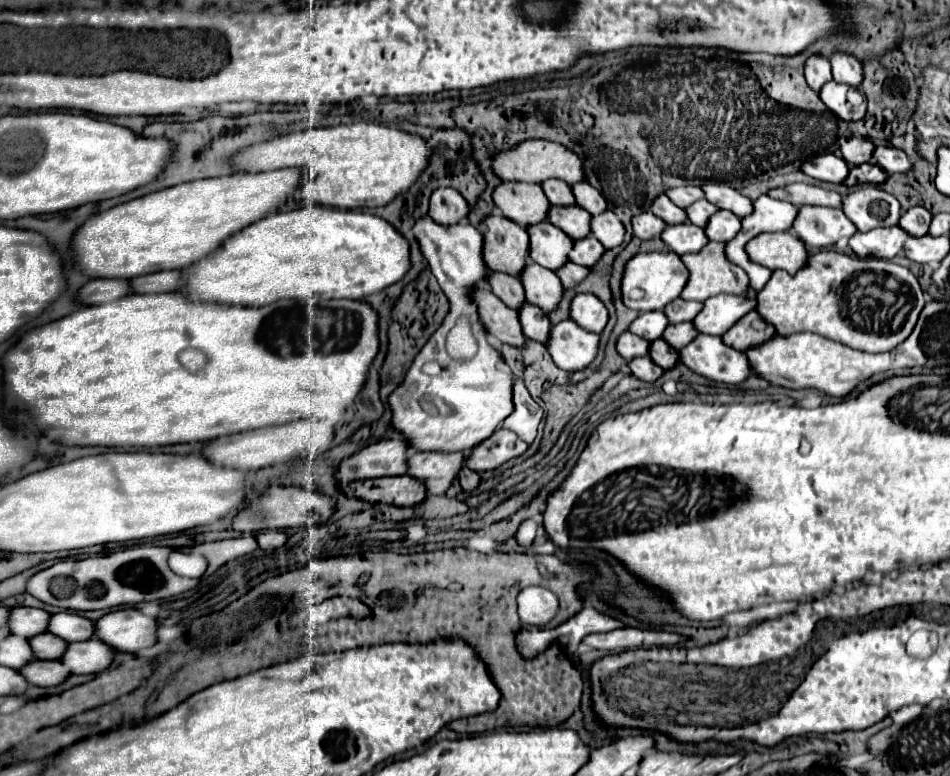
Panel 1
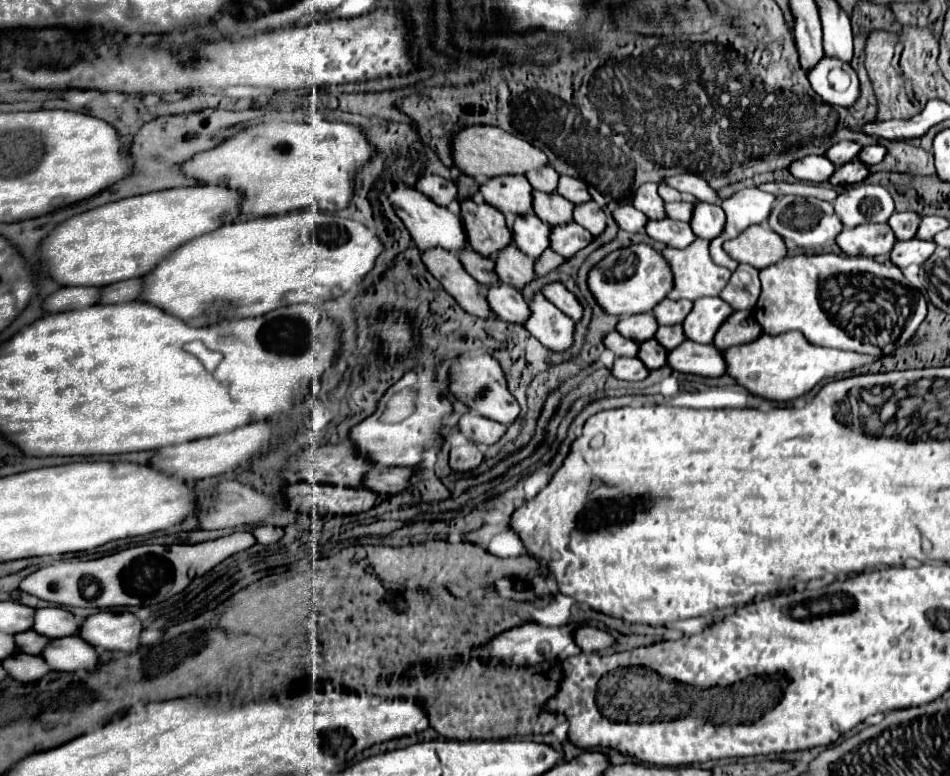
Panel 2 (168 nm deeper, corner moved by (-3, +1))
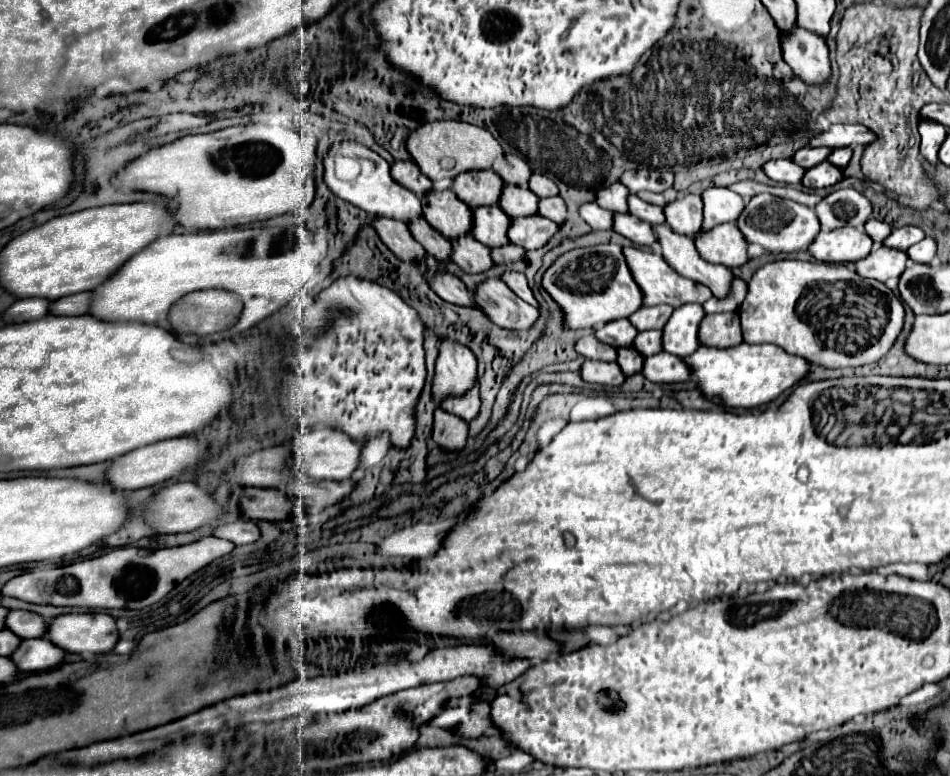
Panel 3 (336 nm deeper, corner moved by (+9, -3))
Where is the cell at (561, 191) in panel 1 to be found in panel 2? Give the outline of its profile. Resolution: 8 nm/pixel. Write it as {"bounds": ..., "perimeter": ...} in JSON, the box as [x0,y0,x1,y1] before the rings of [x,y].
{"bounds":[527,167,559,193],"perimeter":[[[541,167],[541,169],[531,169],[527,171],[527,179],[531,181],[531,185],[537,189],[537,191],[543,191],[543,193],[553,193],[557,191],[557,181],[559,181],[559,175],[553,167]]]}

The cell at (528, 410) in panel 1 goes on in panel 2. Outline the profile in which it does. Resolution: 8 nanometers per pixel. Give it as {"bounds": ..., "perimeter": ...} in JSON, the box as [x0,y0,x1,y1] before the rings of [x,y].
{"bounds":[449,355,521,425],"perimeter":[[[483,355],[475,359],[453,359],[449,367],[449,375],[451,375],[451,391],[455,391],[455,395],[459,395],[459,399],[463,399],[463,403],[467,403],[469,409],[503,425],[511,425],[513,421],[519,419],[521,407],[517,399],[509,393],[507,377],[501,365],[491,355]]]}

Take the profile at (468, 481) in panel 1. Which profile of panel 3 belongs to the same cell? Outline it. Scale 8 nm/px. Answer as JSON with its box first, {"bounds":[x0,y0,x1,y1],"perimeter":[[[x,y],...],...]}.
{"bounds":[433,407,469,449],"perimeter":[[[441,407],[435,411],[435,425],[433,425],[433,441],[443,449],[461,449],[467,441],[469,425],[457,415],[443,411]]]}

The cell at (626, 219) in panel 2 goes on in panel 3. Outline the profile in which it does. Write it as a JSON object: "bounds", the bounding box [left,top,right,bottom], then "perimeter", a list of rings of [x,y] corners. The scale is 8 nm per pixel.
{"bounds":[579,203,611,229],"perimeter":[[[583,203],[579,207],[579,215],[591,225],[591,229],[611,229],[611,211],[601,209],[595,203]]]}

